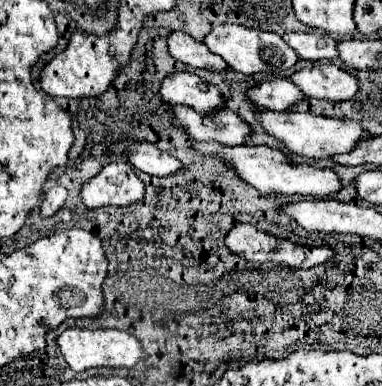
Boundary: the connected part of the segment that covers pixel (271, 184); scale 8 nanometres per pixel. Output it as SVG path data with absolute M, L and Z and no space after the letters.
M191 142L197 152L203 154L215 154L221 156L225 162L229 162L237 174L249 182L253 188L265 194L303 194L303 196L317 196L327 198L341 190L341 178L335 174L333 168L319 168L311 164L293 164L281 150L273 150L269 146L221 146L217 142Z

